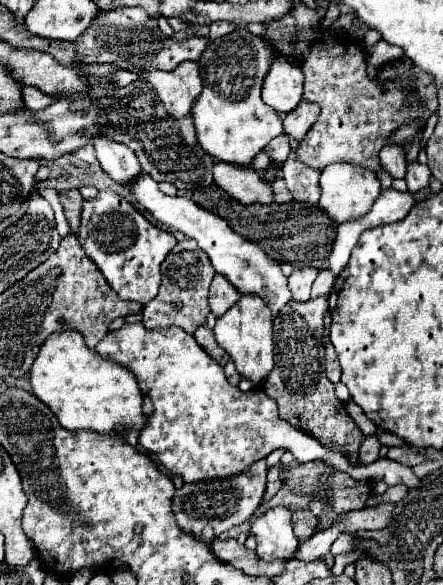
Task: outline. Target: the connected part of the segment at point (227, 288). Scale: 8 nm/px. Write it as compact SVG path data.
M215 273L211 287L209 287L209 307L217 317L223 315L237 301L239 295L241 293L237 293L233 285L229 285L225 277L221 277L221 273Z

